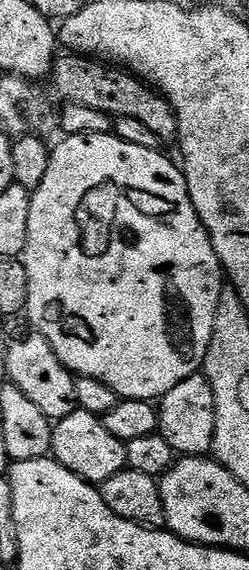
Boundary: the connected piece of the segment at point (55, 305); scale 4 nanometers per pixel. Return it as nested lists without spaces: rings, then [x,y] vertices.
[[[70,134],[60,139],[58,146],[52,147],[47,176],[43,176],[43,184],[32,191],[31,216],[27,220],[27,248],[23,261],[27,268],[29,291],[27,292],[28,321],[47,336],[51,348],[55,348],[55,356],[74,376],[99,380],[116,392],[118,399],[143,400],[153,402],[159,400],[175,384],[183,384],[204,367],[207,348],[213,339],[215,328],[215,308],[219,308],[219,296],[223,289],[223,271],[221,261],[205,231],[205,225],[195,212],[195,204],[191,204],[191,196],[187,188],[185,171],[176,161],[173,162],[161,150],[139,148],[139,144],[127,144],[127,140],[111,134]]]

